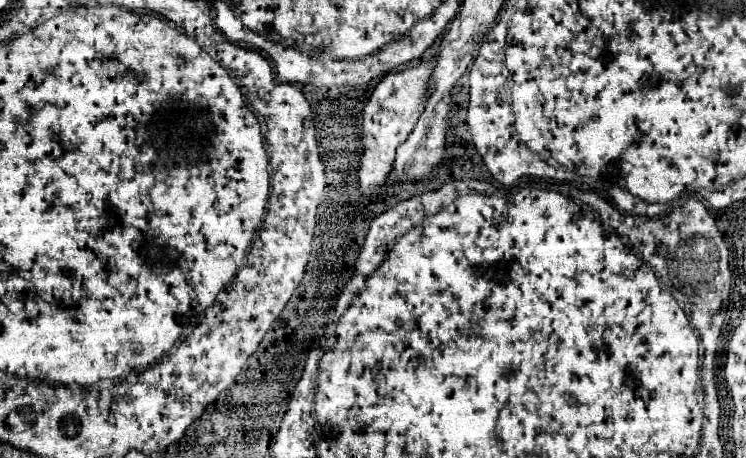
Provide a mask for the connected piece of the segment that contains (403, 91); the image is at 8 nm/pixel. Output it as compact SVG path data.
M423 62L423 64L419 64L415 68L407 68L403 72L385 74L381 78L381 82L375 86L375 90L365 106L365 112L363 112L363 134L361 134L363 154L361 154L361 166L357 170L359 192L363 194L365 200L369 200L369 196L373 196L385 184L385 178L393 168L393 158L395 158L397 146L413 130L413 126L423 110L425 86L427 86L431 70L433 70L433 64Z

